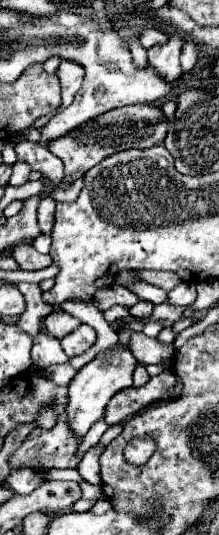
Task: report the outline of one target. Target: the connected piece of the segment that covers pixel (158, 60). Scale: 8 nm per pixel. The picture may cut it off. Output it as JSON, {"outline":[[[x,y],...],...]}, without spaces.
{"outline":[[[169,32],[167,44],[157,44],[147,50],[151,68],[155,68],[161,74],[161,78],[165,78],[165,82],[173,82],[183,74],[179,66],[181,46],[183,46],[183,38],[175,32]]]}

